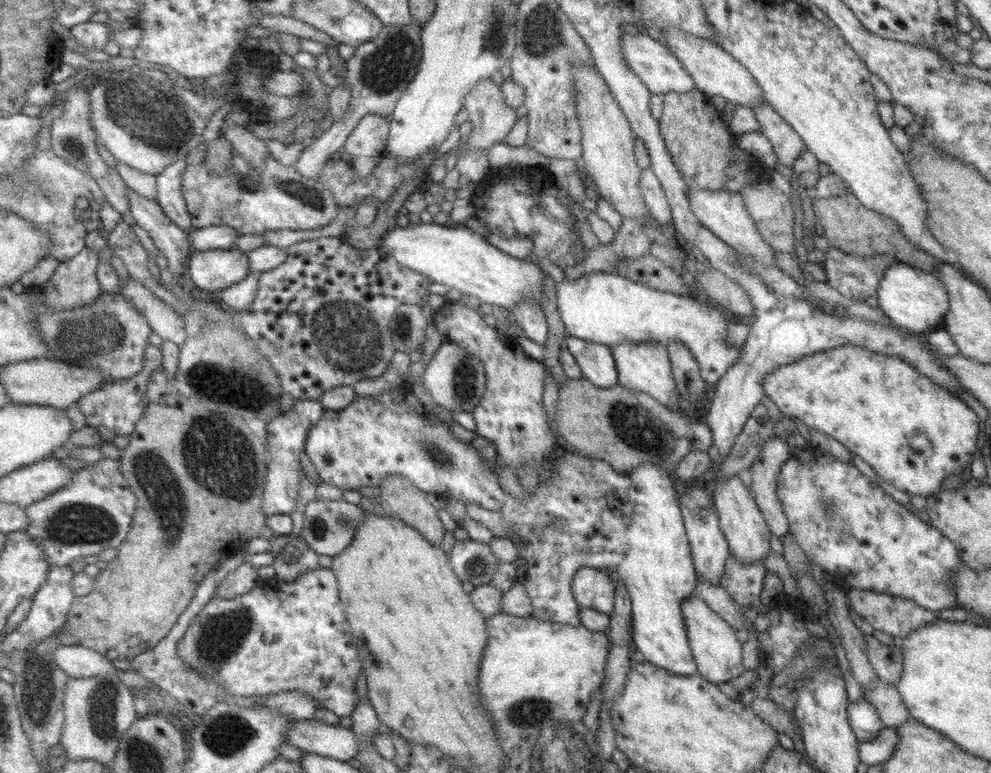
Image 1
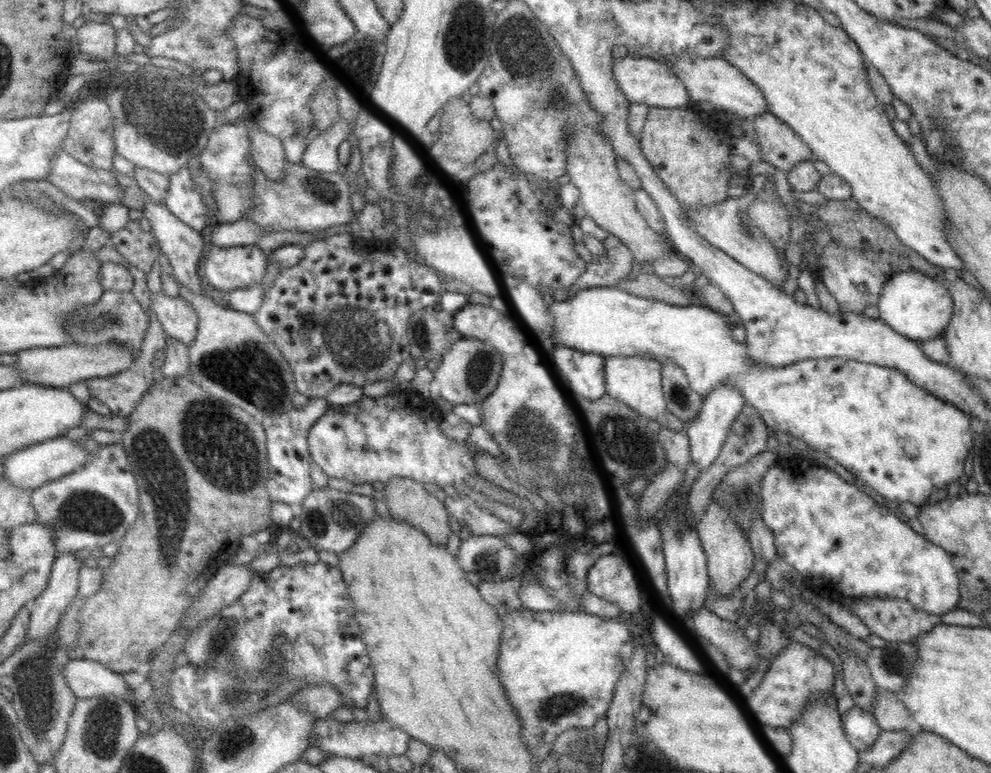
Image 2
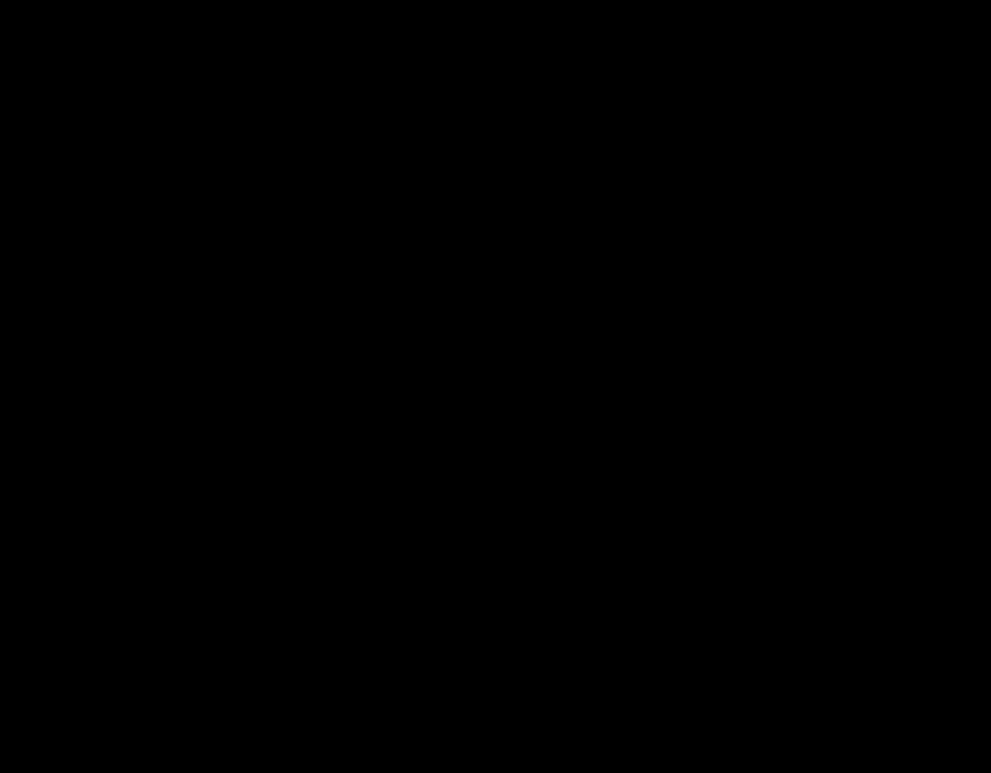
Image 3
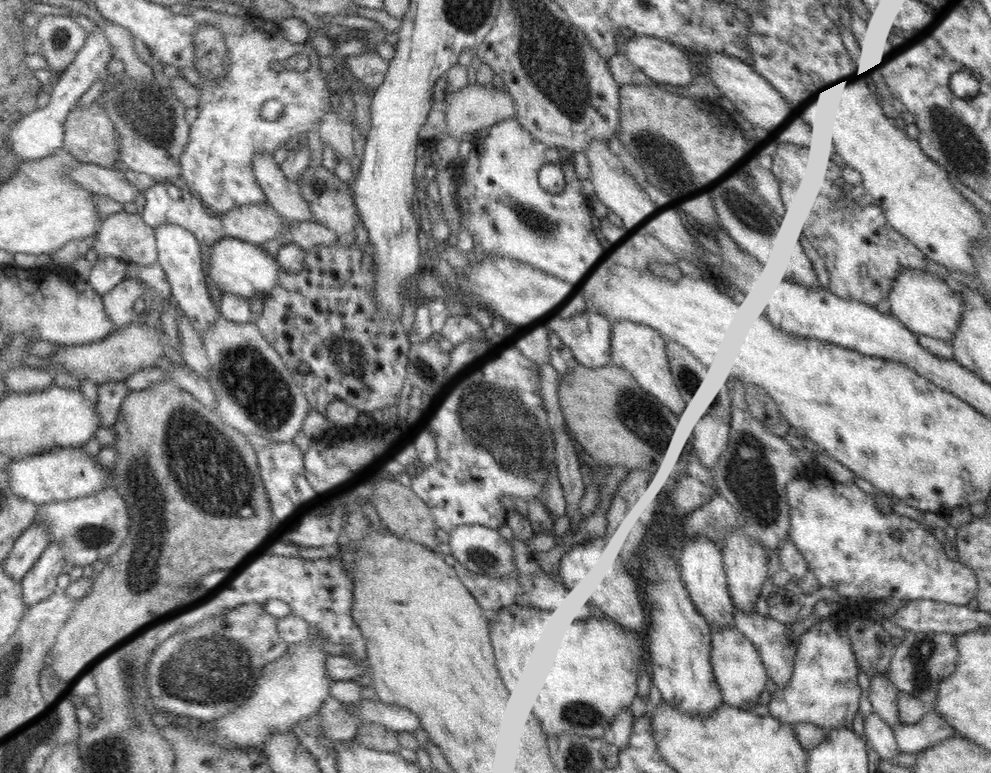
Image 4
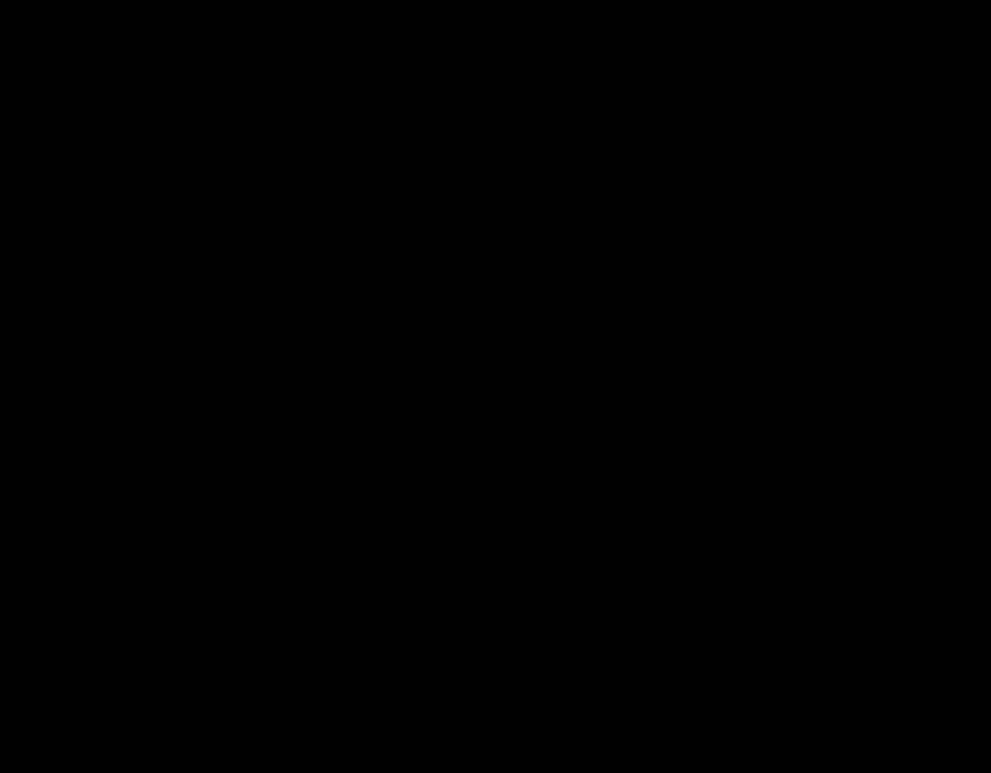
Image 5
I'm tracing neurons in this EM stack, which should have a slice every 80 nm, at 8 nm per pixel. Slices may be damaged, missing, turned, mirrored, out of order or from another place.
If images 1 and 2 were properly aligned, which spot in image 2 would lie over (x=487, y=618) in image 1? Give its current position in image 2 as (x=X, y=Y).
(x=499, y=612)

